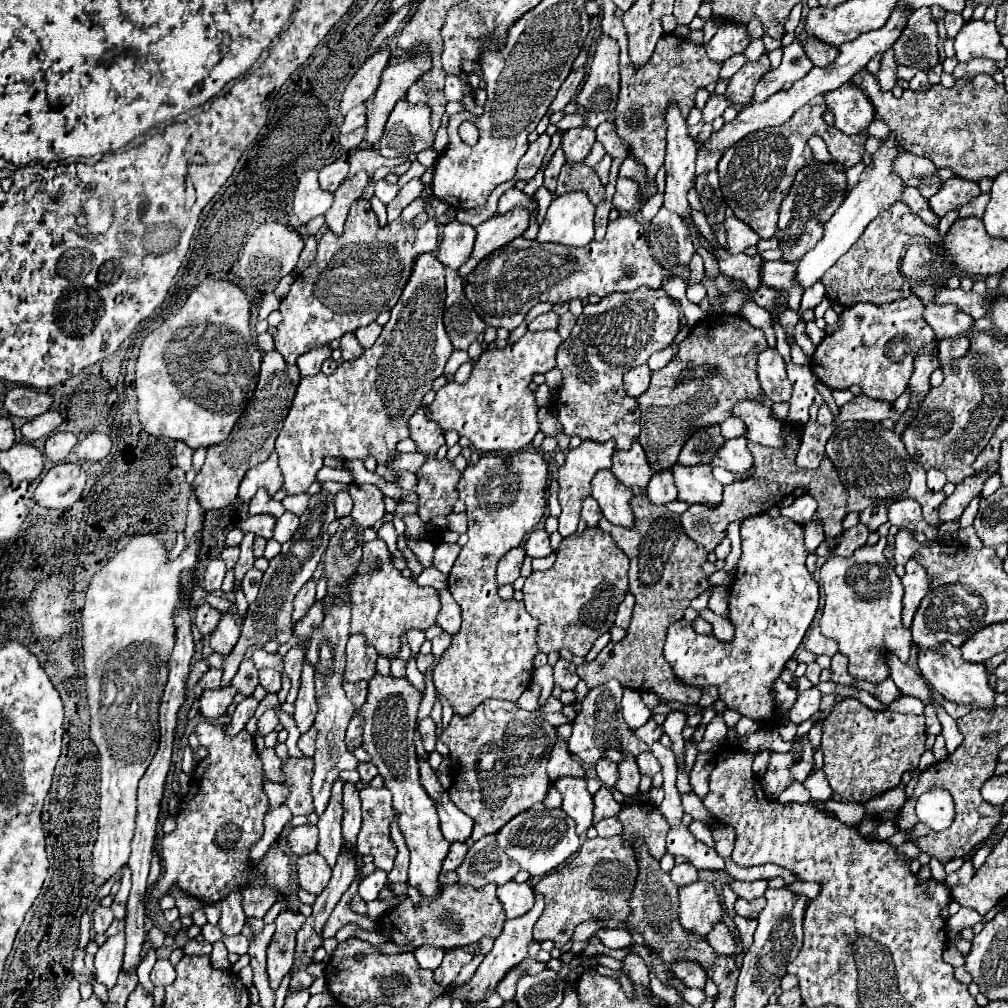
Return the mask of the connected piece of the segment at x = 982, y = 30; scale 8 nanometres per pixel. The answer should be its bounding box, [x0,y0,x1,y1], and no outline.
[954,19,1006,61]

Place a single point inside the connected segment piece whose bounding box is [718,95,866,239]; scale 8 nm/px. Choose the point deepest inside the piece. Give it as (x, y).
(755, 175)

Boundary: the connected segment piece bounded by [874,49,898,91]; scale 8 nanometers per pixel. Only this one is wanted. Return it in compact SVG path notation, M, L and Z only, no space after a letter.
M890 49L886 55L882 55L882 59L880 59L880 69L878 69L878 73L874 75L874 77L878 79L882 91L890 91L890 89L896 85L896 67L898 67L898 65L896 65L894 53L892 53L892 49Z

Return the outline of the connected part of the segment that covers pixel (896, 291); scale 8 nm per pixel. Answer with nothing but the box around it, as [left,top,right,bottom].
[822,203,942,307]

